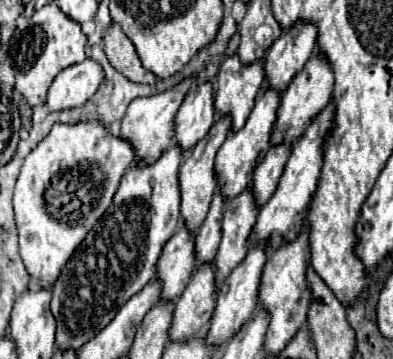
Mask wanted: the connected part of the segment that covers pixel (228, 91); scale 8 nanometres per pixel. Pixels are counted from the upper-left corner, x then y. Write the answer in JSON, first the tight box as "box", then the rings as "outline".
{"box":[214,54,264,130],"outline":[[[236,54],[228,56],[216,76],[214,106],[220,114],[232,116],[232,130],[240,130],[254,108],[264,84],[264,60],[242,64]]]}

